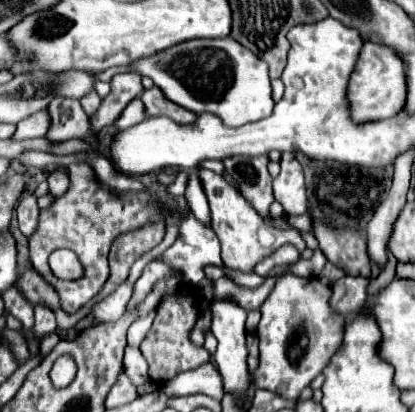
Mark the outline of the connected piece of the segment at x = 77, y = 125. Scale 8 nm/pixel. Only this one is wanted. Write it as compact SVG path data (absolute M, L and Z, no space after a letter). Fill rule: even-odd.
M55 96L53 102L47 106L51 124L47 130L47 140L53 144L71 140L71 138L90 137L91 143L98 145L98 139L87 130L87 114L83 112L81 104L75 98Z

